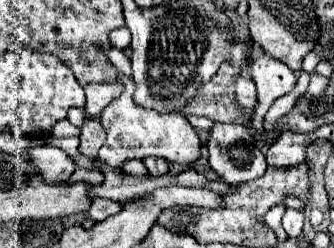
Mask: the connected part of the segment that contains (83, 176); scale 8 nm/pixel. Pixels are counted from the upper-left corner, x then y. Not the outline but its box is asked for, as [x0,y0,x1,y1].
[71,167,103,183]

